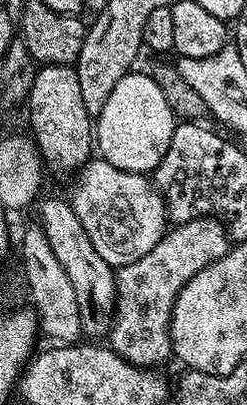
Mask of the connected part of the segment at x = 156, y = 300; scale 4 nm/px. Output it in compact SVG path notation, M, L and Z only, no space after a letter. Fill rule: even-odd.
M196 217L190 221L183 221L174 224L172 228L166 232L163 239L159 239L159 243L155 243L155 247L151 247L151 251L147 251L147 255L143 255L143 259L139 259L135 263L127 263L120 266L116 270L117 275L117 309L113 313L113 326L109 329L107 334L108 344L114 349L120 357L127 359L132 365L144 365L146 367L161 367L165 360L170 360L173 357L173 344L169 338L169 324L171 323L171 311L175 299L179 295L179 291L190 281L195 274L203 269L203 267L210 265L215 259L219 259L223 255L227 255L227 251L231 248L231 238L226 230L225 222L216 217Z

